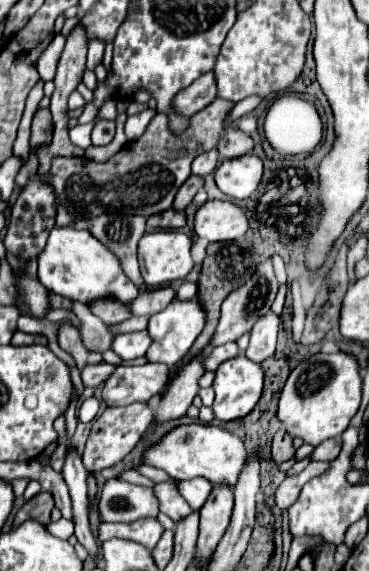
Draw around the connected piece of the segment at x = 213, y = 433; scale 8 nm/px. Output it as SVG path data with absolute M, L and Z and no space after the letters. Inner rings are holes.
M192 423L192 425L180 425L172 429L160 443L150 445L146 451L146 463L164 469L170 477L178 481L204 477L214 485L234 487L242 467L248 463L248 453L244 449L244 443L236 435L228 433L226 429Z

